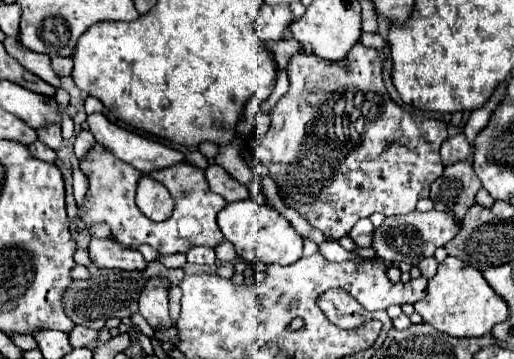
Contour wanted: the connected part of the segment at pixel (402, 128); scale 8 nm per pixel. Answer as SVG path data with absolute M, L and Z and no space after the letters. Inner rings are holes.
M358 42L346 54L346 62L348 68L340 68L336 62L318 60L318 56L306 52L296 54L288 66L290 88L272 108L270 128L256 148L258 160L278 182L284 202L322 230L328 240L346 236L360 218L374 212L384 216L412 212L420 198L428 198L430 184L444 172L440 144L448 138L442 120L420 118L390 98L382 80L382 60L374 48ZM300 160L304 172L290 172Z

